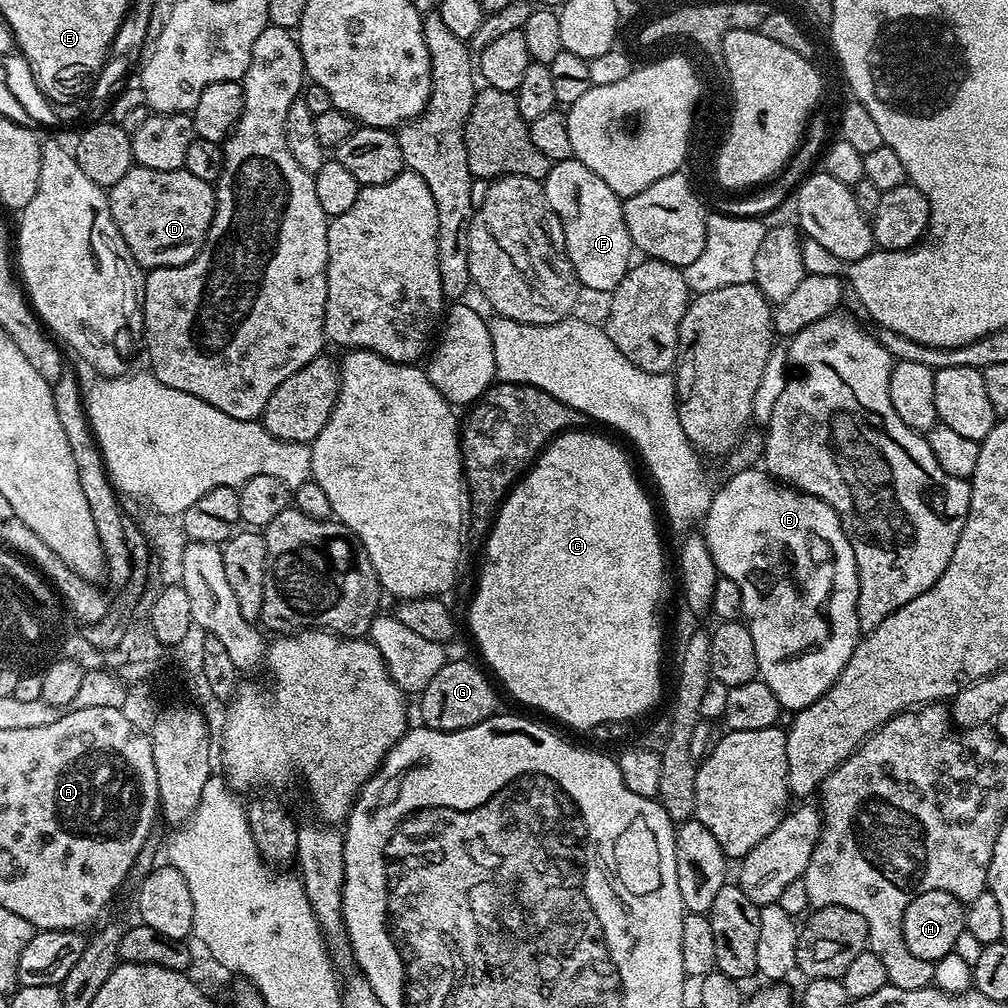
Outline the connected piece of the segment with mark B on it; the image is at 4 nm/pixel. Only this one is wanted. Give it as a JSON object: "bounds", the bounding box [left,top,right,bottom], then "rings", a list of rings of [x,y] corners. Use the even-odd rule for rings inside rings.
{"bounds":[702,467,862,710],"rings":[[[755,467],[733,471],[733,476],[713,491],[710,510],[702,521],[702,535],[717,573],[738,582],[738,586],[746,590],[749,605],[758,603],[764,596],[765,614],[772,616],[776,612],[776,628],[766,629],[764,636],[780,649],[776,652],[776,664],[763,665],[762,678],[766,686],[774,690],[774,698],[778,698],[781,709],[799,710],[826,694],[862,639],[856,609],[860,579],[854,550],[834,509],[816,496],[807,496],[805,492],[777,482],[767,471],[756,471]]]}

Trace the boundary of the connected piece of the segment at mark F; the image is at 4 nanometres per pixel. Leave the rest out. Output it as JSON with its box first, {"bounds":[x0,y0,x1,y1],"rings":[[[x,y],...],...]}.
{"bounds":[542,158,634,294],"rings":[[[575,158],[555,161],[542,183],[544,185],[544,199],[551,215],[553,212],[560,219],[561,226],[564,227],[562,248],[572,263],[577,280],[587,291],[589,288],[592,292],[611,294],[618,286],[618,282],[622,282],[622,278],[634,260],[632,239],[626,230],[621,197],[616,196],[614,190],[610,190],[610,186],[606,186],[606,182],[602,182],[602,178],[598,178],[598,174],[594,174],[594,170],[590,170]]]}

